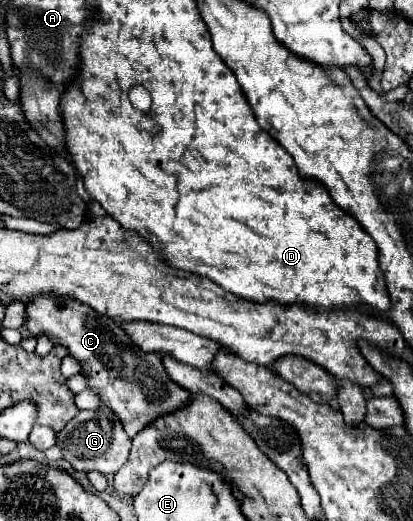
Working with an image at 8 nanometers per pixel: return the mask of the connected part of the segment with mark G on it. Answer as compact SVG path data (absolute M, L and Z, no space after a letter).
M99 408L93 412L79 412L61 432L57 432L57 446L63 450L63 458L75 472L97 470L107 476L115 474L129 458L131 438L125 436L123 424L109 408Z

